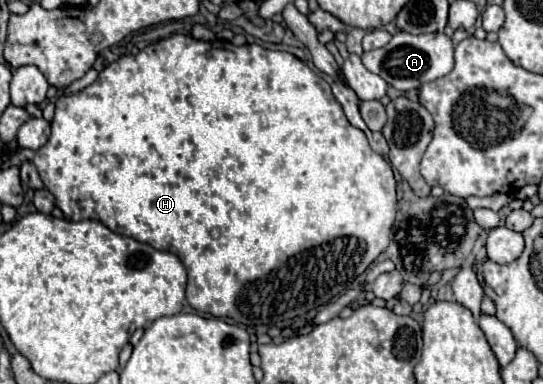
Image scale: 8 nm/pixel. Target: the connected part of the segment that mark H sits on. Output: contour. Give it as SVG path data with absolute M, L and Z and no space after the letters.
M175 34L149 44L135 56L127 54L111 62L103 72L99 72L91 86L77 94L61 94L55 106L51 136L33 158L45 188L55 196L55 206L71 222L97 220L115 234L135 238L157 250L179 256L189 276L187 302L197 312L217 318L233 318L245 326L287 324L341 294L389 246L391 226L397 214L395 178L389 162L371 150L367 136L359 128L347 122L341 106L331 94L331 86L289 52L269 50L259 44L233 46L225 40L201 42L191 36Z

